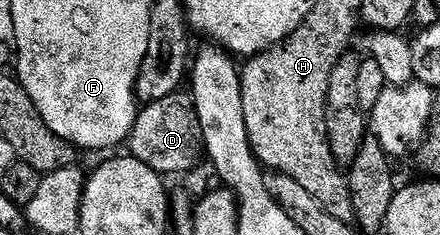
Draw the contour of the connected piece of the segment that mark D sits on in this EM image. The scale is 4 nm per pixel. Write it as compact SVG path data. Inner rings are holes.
M179 91L168 95L168 99L156 99L156 103L142 105L128 138L129 145L129 156L140 159L140 163L148 163L148 167L163 175L186 173L196 168L198 160L203 160L204 146L200 115L196 115L193 96Z

